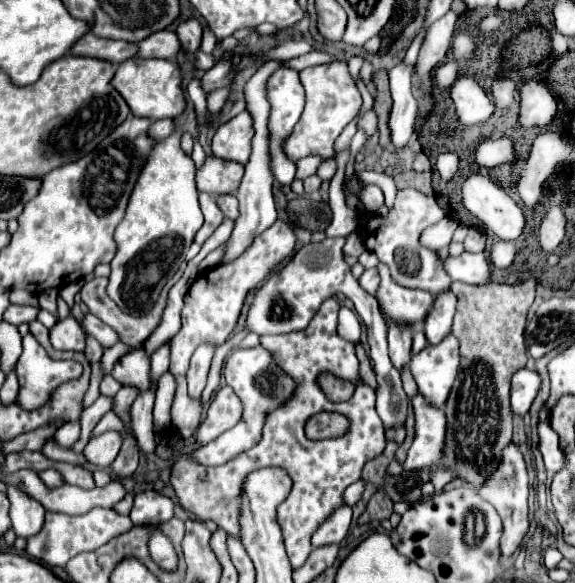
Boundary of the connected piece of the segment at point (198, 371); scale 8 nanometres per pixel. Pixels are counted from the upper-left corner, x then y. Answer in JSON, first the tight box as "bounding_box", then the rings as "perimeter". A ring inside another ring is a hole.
{"bounding_box":[188,345,214,399],"perimeter":[[[200,345],[190,361],[190,369],[188,369],[188,395],[192,399],[198,399],[206,387],[206,377],[208,377],[208,369],[210,369],[210,361],[212,361],[214,349],[210,345]]]}

